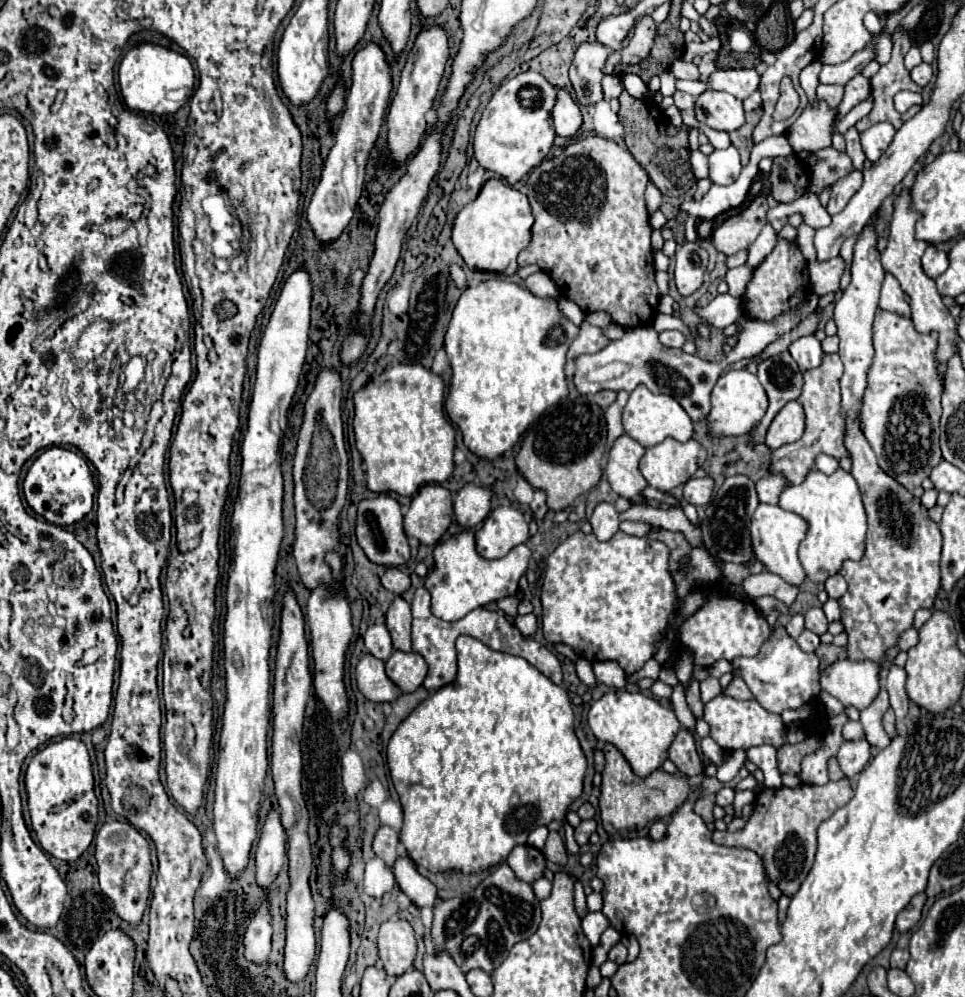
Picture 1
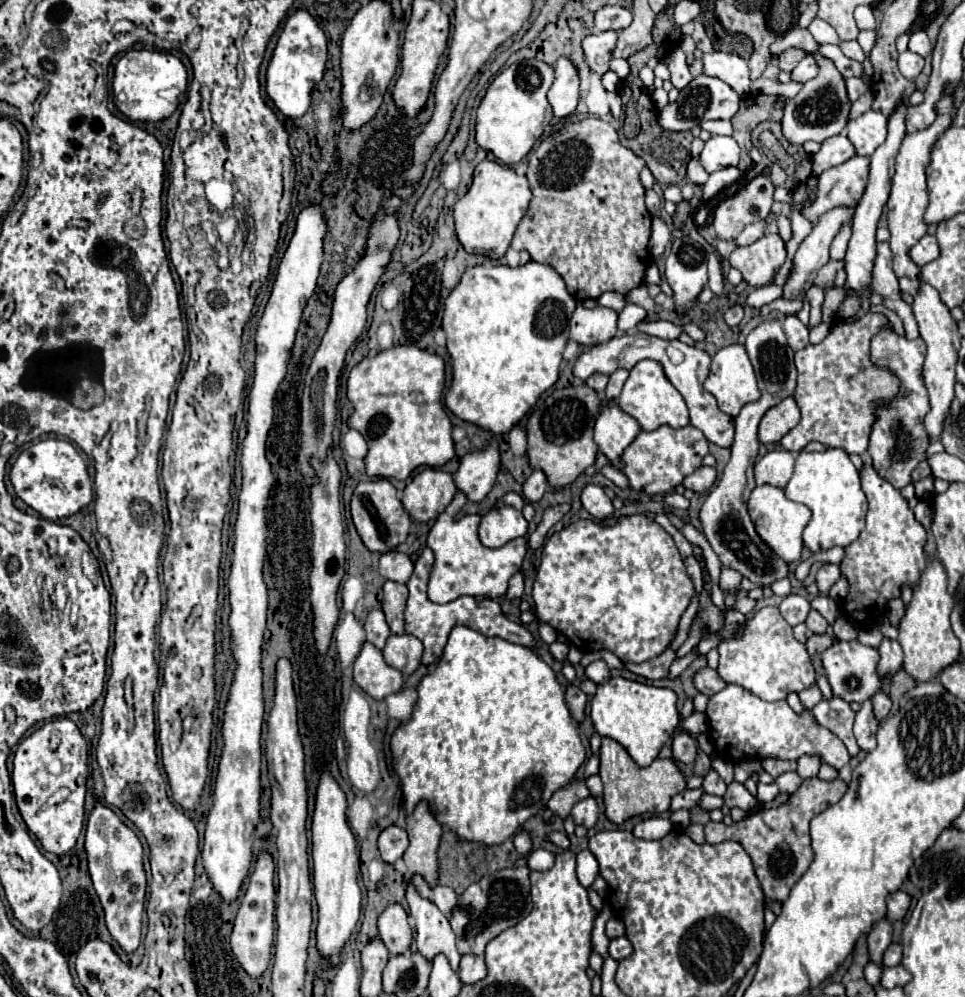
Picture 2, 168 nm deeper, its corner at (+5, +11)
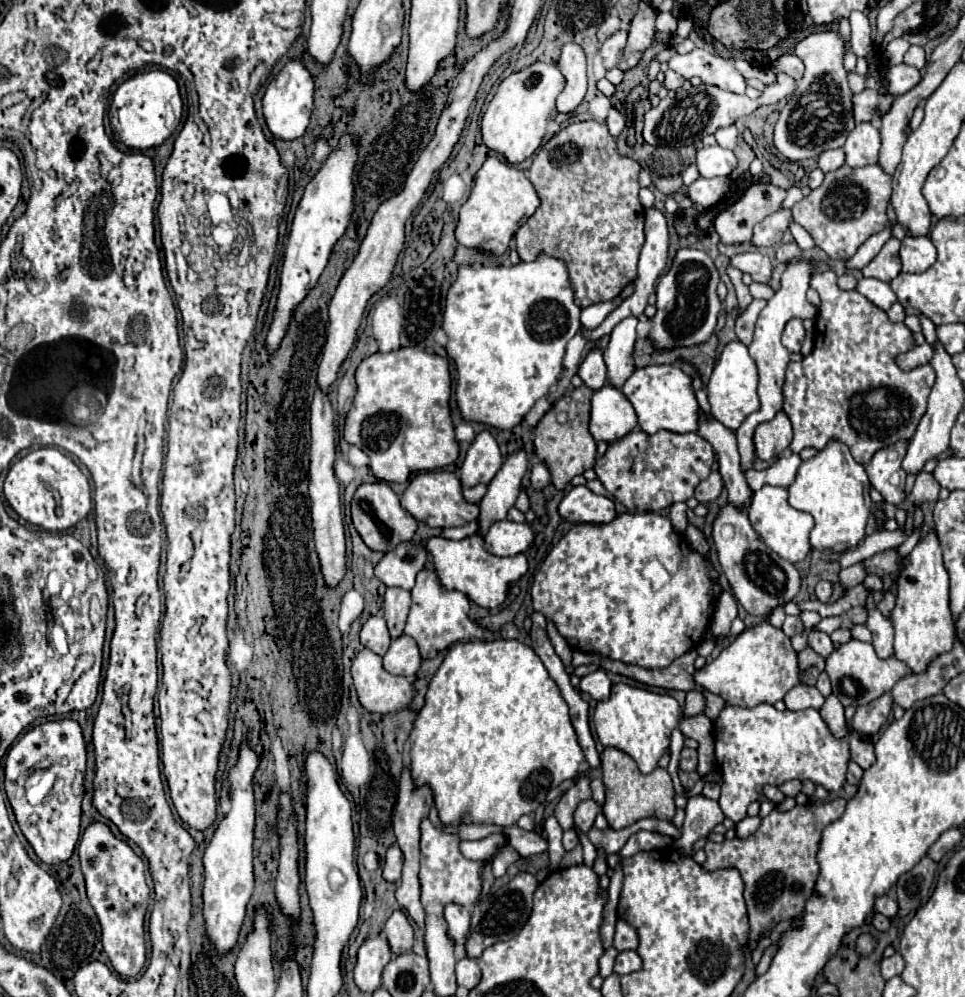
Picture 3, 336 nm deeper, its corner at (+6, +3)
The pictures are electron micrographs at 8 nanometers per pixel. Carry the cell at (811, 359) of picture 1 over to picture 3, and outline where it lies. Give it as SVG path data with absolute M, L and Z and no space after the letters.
M791 319L783 331L783 345L789 349L789 353L799 353L803 339L805 339L805 329L801 325L801 319Z

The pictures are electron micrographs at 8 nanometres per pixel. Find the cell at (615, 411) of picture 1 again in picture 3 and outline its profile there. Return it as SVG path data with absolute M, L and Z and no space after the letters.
M637 317L623 319L611 331L611 341L603 351L609 385L617 389L621 389L621 385L629 379L629 375L635 369L633 357L631 357L631 351L635 345L635 327L637 327Z

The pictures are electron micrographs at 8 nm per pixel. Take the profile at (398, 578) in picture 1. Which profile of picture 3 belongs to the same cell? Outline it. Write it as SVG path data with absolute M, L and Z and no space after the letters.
M401 543L387 551L375 567L375 577L387 587L401 587L411 591L415 585L415 575L423 569L427 551L417 543Z

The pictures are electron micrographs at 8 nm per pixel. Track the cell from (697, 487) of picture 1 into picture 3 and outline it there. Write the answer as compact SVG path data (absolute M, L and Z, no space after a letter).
M713 471L713 473L709 473L707 479L703 479L703 481L695 487L695 499L697 499L699 503L713 501L713 499L719 497L721 489L723 489L723 481L721 481L719 473Z

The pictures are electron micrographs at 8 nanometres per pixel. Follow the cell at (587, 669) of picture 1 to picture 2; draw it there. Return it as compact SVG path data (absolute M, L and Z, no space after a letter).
M612 677L610 681L602 683L592 697L590 717L600 737L618 741L640 767L648 767L658 757L660 749L672 739L672 733L680 723L676 699L678 697L672 689Z

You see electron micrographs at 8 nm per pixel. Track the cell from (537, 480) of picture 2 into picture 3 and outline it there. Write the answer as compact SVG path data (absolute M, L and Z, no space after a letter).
M535 463L531 469L531 487L535 491L541 491L543 487L547 487L551 483L551 475L545 467L545 463Z

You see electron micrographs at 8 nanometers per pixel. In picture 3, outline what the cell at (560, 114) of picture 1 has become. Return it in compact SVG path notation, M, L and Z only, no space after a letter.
M575 43L565 45L561 59L557 61L559 71L565 77L565 87L557 97L557 111L571 113L583 101L587 91L587 73L585 73L585 55L583 49Z

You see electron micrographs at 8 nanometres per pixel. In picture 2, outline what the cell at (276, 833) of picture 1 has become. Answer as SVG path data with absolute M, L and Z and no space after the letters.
M262 853L254 865L254 873L250 875L250 885L248 891L240 903L232 937L230 937L230 947L242 969L252 977L260 979L264 971L268 969L270 955L272 955L272 941L274 941L274 861L270 853Z

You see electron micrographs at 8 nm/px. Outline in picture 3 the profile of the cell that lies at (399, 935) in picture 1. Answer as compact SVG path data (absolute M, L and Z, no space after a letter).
M395 911L387 919L387 923L383 927L383 935L395 955L403 955L403 953L411 951L411 947L413 947L413 927L403 911Z

